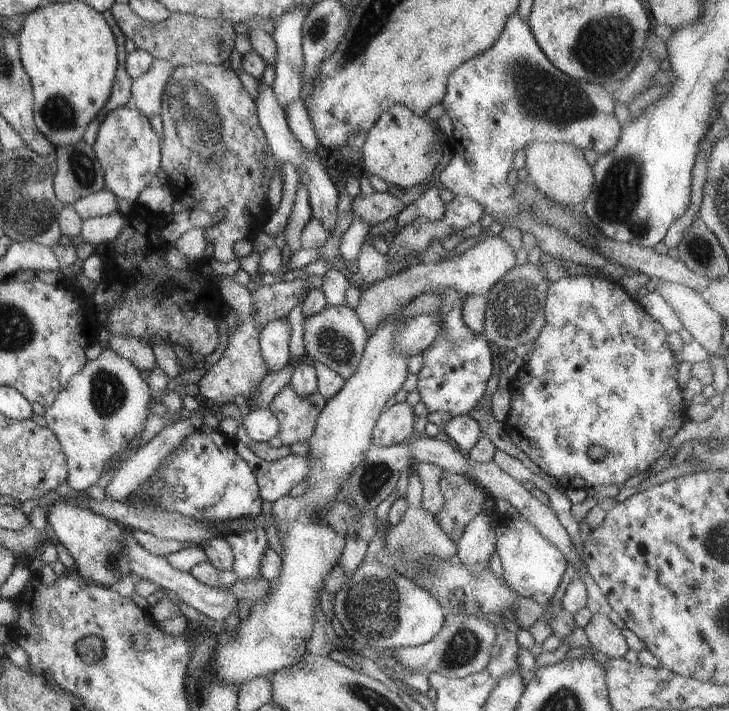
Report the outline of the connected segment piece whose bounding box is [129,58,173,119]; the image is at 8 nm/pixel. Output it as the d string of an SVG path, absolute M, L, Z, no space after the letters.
M166 58L154 59L148 72L133 79L129 102L146 118L162 112L162 93L172 69L172 64Z

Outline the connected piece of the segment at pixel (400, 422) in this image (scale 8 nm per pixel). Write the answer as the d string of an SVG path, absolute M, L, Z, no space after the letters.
M406 401L384 407L372 431L372 445L390 446L403 443L414 433L414 408Z

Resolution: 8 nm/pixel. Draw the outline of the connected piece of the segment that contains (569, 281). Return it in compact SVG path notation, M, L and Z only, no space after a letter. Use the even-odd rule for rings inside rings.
M567 276L550 284L546 290L545 324L533 342L529 360L518 370L509 382L511 394L510 410L504 423L508 436L520 450L526 450L538 463L543 472L555 478L558 485L568 488L584 488L586 490L602 484L622 484L637 481L661 456L670 448L670 442L682 428L687 419L687 408L682 398L681 386L678 385L678 362L668 342L668 330L658 320L654 320L638 301L634 300L619 282L604 276ZM598 444L606 450L604 460L592 460L588 456L588 448Z

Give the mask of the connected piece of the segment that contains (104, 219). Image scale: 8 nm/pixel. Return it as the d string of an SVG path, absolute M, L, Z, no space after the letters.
M116 210L107 215L86 219L83 221L79 241L88 242L94 248L98 244L114 242L124 228L124 217Z

